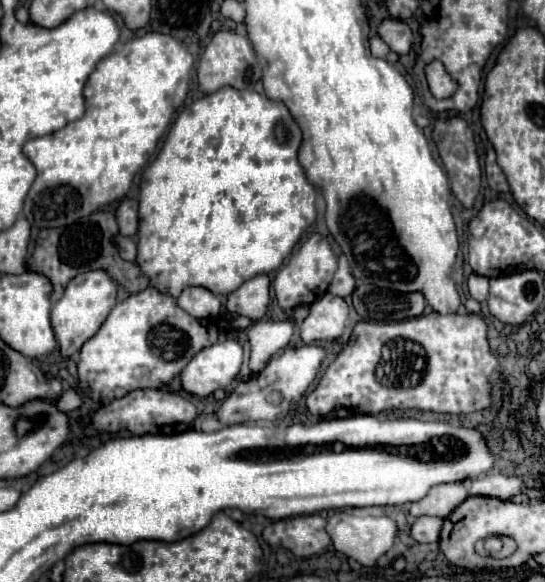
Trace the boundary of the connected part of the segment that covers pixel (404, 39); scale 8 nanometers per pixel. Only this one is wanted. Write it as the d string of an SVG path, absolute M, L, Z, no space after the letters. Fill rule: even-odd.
M393 18L383 20L377 28L377 34L397 54L407 54L411 48L411 42L413 42L411 28L405 22L393 20Z

